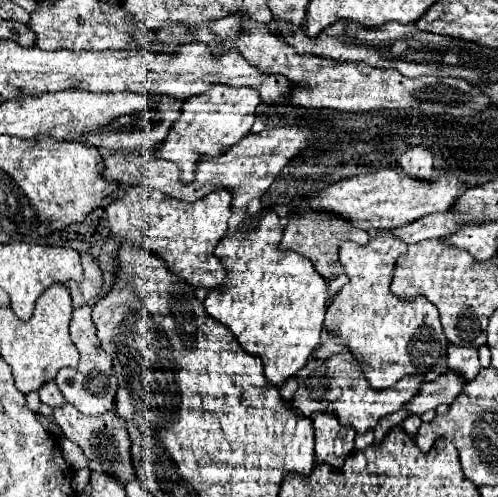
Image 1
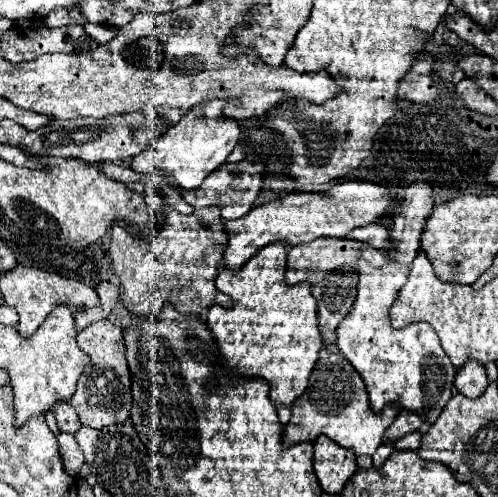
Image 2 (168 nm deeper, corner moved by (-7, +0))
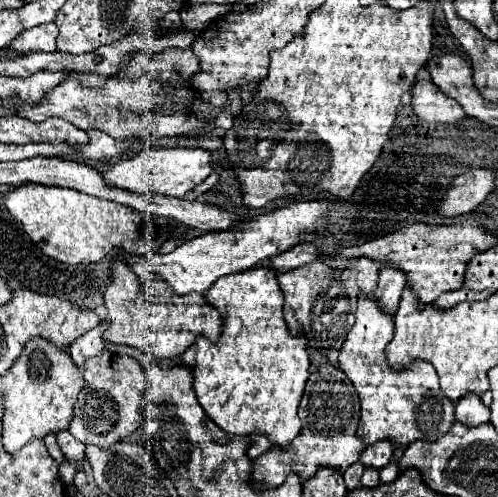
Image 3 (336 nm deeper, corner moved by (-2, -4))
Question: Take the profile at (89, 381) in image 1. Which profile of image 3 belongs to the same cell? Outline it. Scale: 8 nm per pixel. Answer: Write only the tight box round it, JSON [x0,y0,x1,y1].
[69,348,147,448]

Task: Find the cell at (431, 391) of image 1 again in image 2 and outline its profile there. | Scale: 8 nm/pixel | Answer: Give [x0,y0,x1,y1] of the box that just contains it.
[382,412,422,444]

